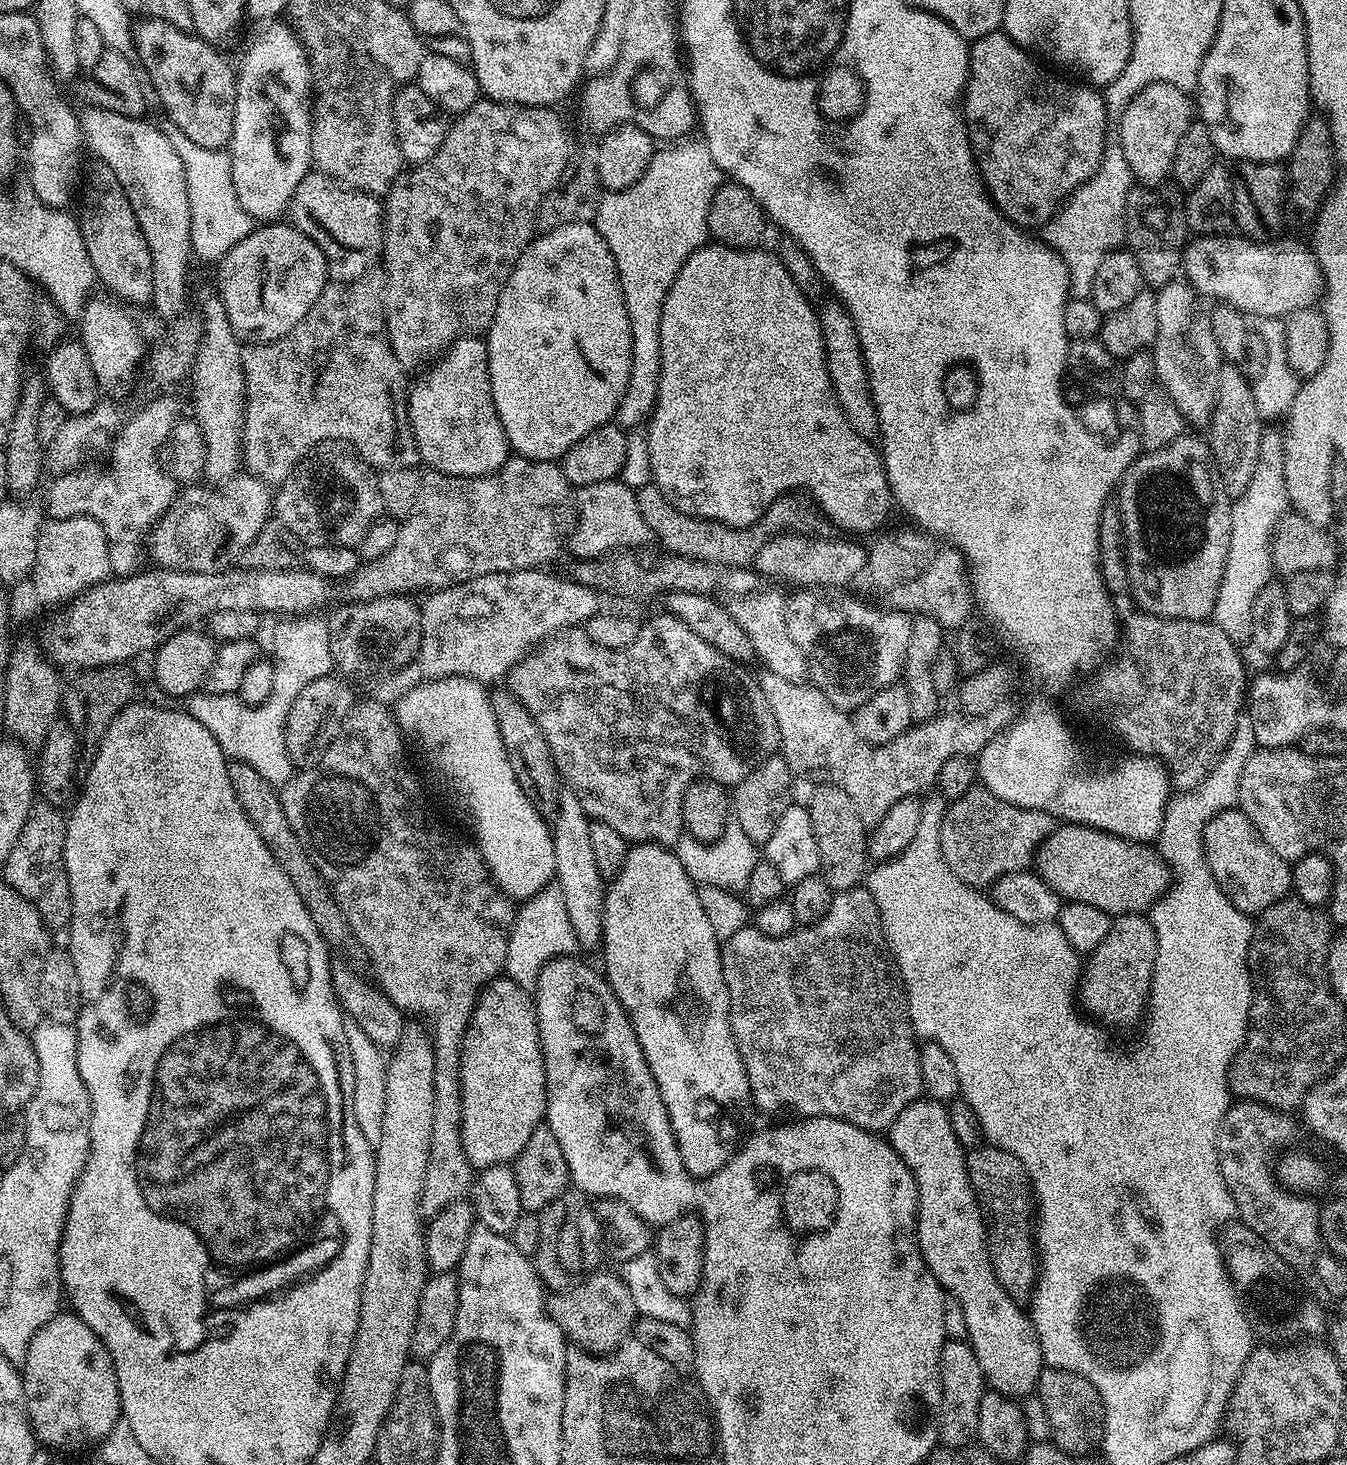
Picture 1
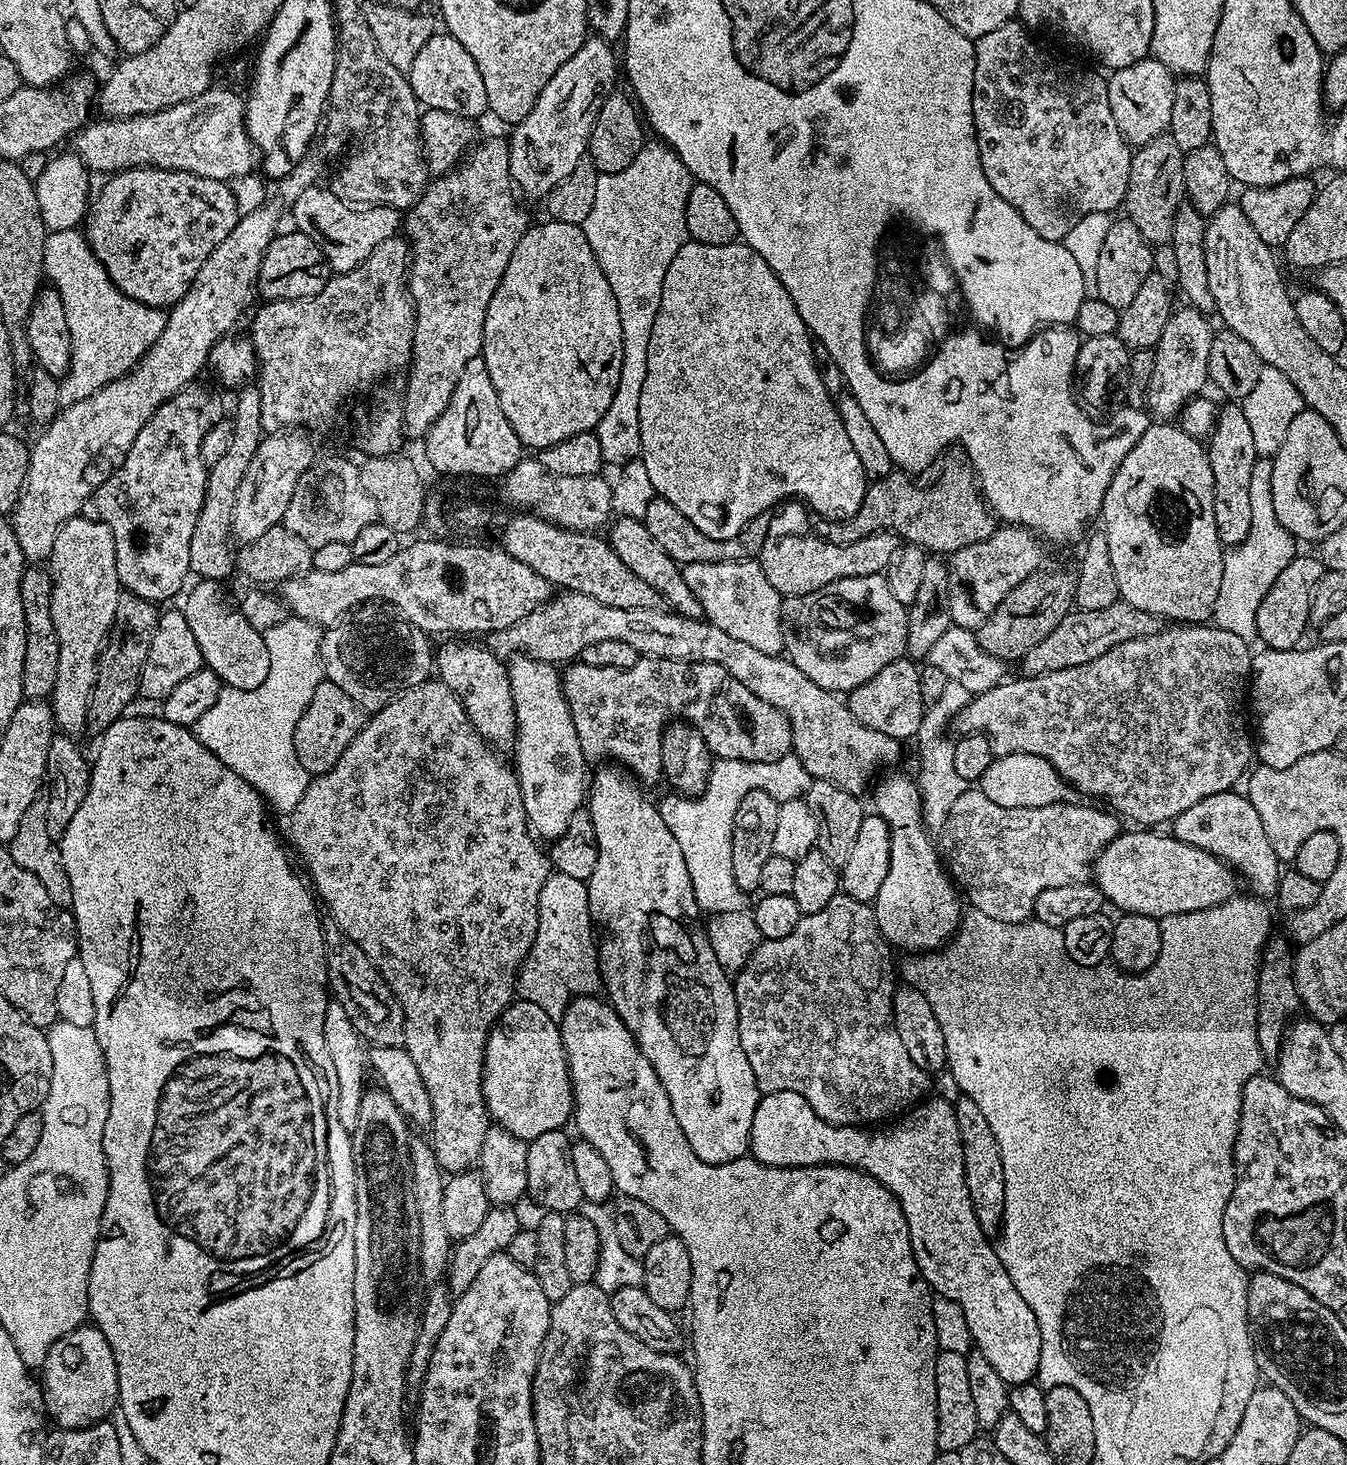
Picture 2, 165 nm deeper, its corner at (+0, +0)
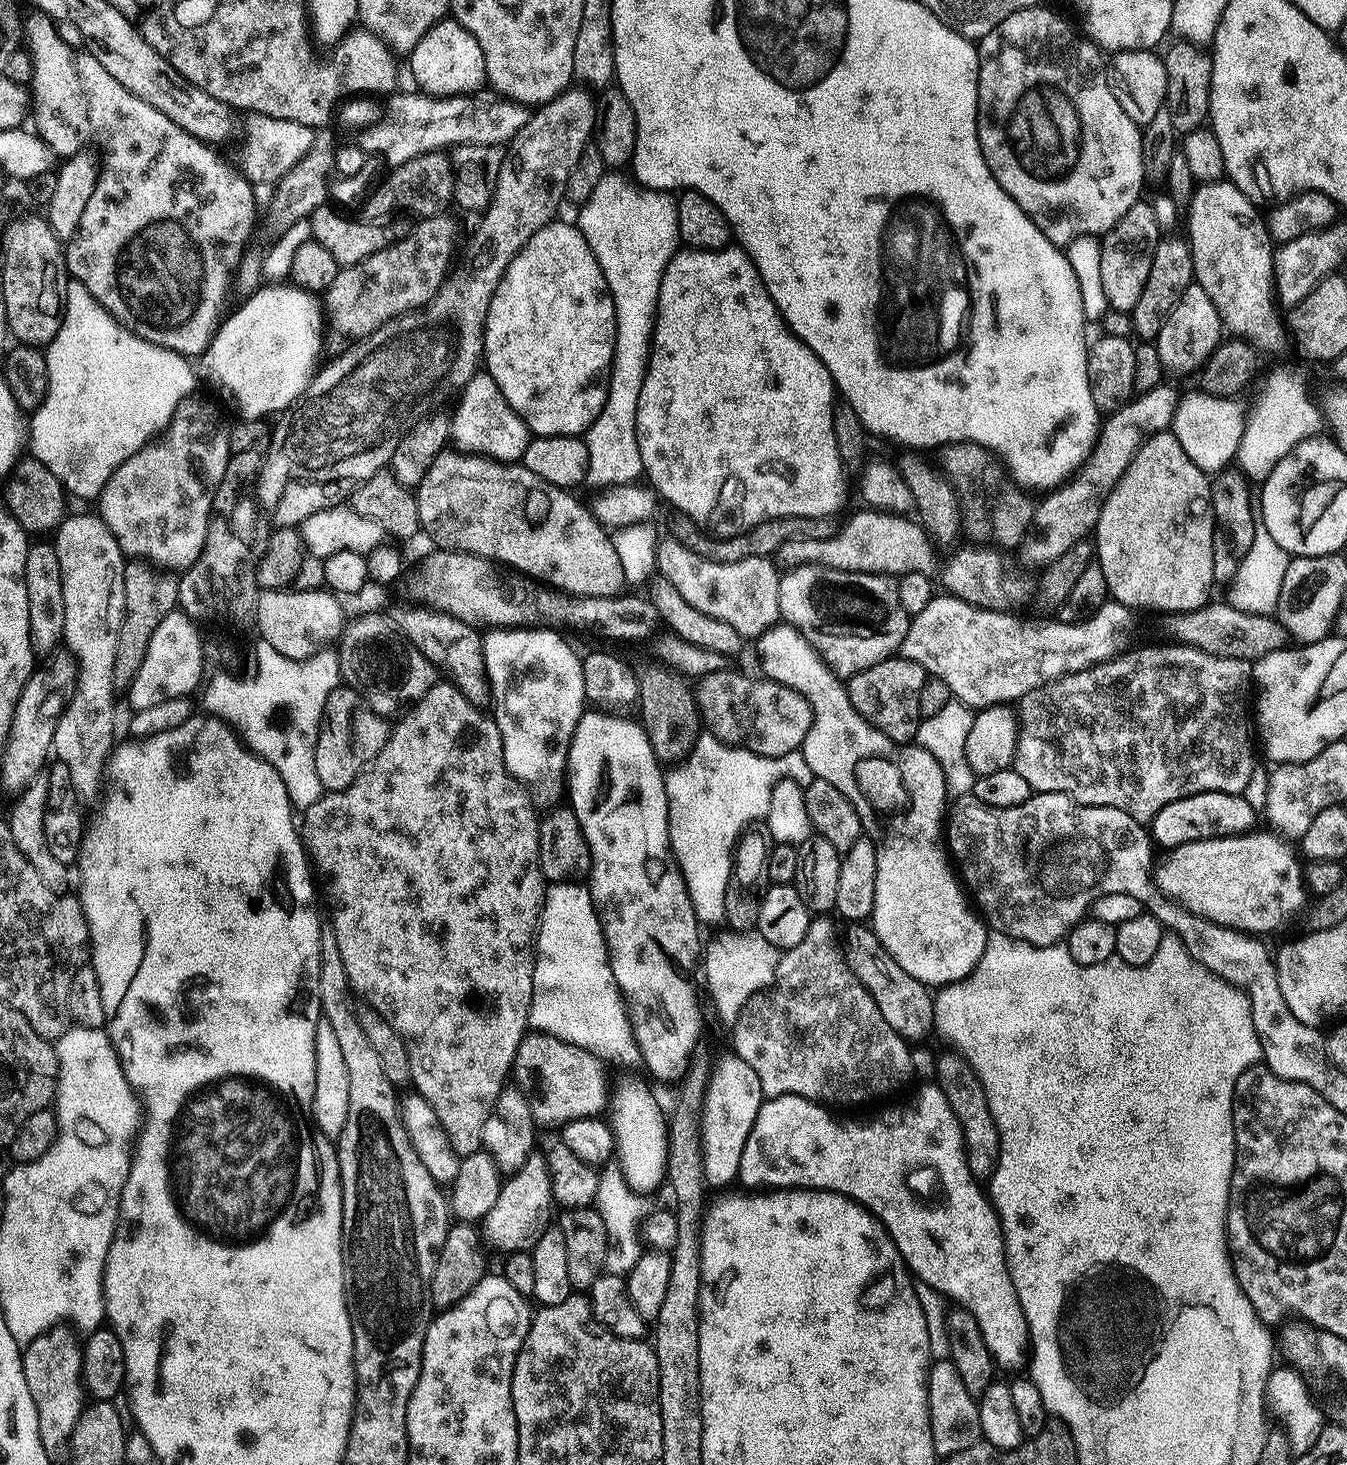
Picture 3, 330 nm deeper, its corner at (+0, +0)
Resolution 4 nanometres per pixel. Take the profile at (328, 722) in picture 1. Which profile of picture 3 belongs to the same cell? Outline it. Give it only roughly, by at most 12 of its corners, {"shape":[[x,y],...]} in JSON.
{"shape":[[354,688],[326,700],[315,762],[341,792],[386,746],[390,724]]}

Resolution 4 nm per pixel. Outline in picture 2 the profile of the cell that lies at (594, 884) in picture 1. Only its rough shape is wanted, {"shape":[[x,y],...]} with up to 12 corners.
{"shape":[[508,664],[528,826],[566,834],[590,764],[557,665]]}

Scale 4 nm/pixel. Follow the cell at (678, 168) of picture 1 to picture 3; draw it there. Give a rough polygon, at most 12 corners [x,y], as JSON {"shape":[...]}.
{"shape":[[605,174],[579,230],[608,283],[616,349],[586,433],[587,483],[639,481],[638,394],[676,200]]}

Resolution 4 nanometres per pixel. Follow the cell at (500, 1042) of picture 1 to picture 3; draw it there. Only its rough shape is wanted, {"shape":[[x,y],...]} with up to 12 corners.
{"shape":[[544,1032],[525,1035],[514,1082],[537,1122],[609,1107],[605,1061]]}

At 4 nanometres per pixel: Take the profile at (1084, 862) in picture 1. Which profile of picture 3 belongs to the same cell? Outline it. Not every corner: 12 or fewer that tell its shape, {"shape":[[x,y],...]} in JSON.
{"shape":[[1275,831],[1193,838],[1159,861],[1186,910],[1284,928],[1310,896]]}

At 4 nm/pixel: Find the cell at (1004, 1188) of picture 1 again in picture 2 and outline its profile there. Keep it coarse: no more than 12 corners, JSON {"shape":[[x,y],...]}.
{"shape":[[974,1098],[952,1104],[966,1190],[982,1230],[1004,1223],[998,1138]]}

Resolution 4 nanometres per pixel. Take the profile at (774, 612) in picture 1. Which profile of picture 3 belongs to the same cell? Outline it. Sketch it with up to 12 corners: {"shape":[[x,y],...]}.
{"shape":[[675,538],[656,572],[702,614],[759,638],[781,619],[766,556],[702,558]]}

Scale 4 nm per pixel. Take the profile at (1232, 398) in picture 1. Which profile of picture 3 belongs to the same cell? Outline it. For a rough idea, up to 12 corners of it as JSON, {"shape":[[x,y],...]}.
{"shape":[[1239,470],[1211,481],[1214,581],[1231,585],[1254,542],[1254,492]]}

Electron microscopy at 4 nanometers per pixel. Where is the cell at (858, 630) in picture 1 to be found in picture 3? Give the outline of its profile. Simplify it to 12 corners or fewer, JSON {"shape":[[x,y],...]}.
{"shape":[[789,567],[780,615],[834,675],[899,653],[893,577]]}

